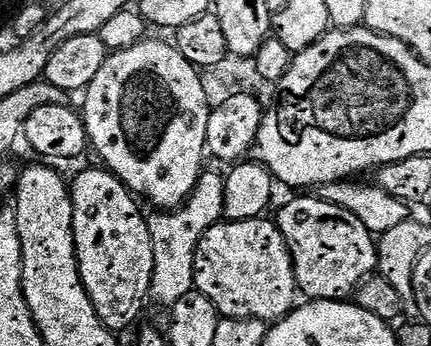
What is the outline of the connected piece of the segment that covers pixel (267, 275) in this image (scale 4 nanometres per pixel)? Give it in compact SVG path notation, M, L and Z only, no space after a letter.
M274 219L227 220L214 224L201 238L195 251L195 288L213 302L220 317L229 320L262 320L274 322L283 319L296 307L297 277L291 263L291 250Z

